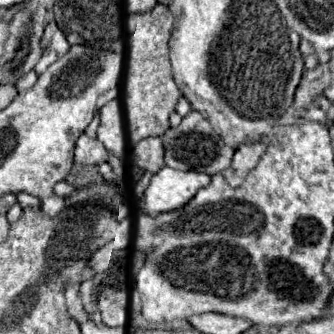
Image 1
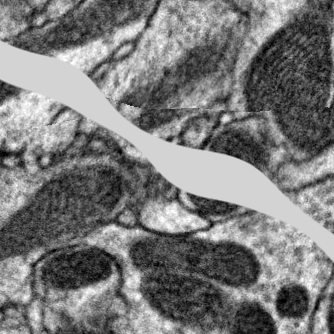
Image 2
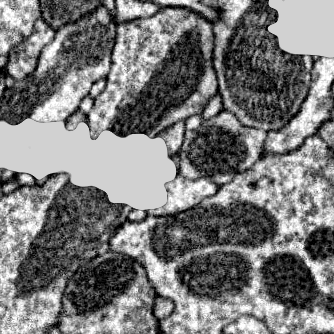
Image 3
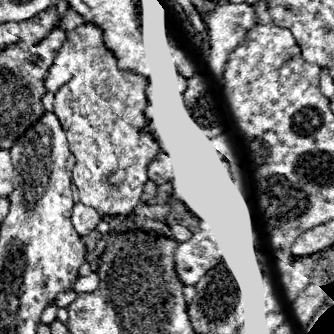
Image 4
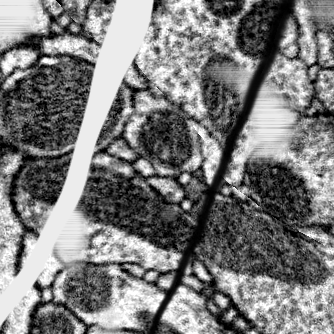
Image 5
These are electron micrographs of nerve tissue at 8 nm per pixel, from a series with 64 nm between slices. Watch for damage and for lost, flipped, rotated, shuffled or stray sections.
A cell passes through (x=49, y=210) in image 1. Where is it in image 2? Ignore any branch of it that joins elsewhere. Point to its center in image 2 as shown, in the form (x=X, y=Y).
(x=29, y=162)

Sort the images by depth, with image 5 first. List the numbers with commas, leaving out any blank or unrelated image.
5, 3, 2, 4, 1

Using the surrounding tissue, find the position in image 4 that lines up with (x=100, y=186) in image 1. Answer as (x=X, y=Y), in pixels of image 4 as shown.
(x=113, y=243)

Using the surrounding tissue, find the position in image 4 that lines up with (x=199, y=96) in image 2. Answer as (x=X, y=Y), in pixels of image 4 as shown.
(x=131, y=99)

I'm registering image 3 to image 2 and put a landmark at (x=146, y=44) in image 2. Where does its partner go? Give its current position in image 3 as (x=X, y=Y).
(x=115, y=78)

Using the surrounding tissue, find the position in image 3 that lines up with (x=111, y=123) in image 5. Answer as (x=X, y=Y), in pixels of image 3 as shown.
(x=247, y=102)

